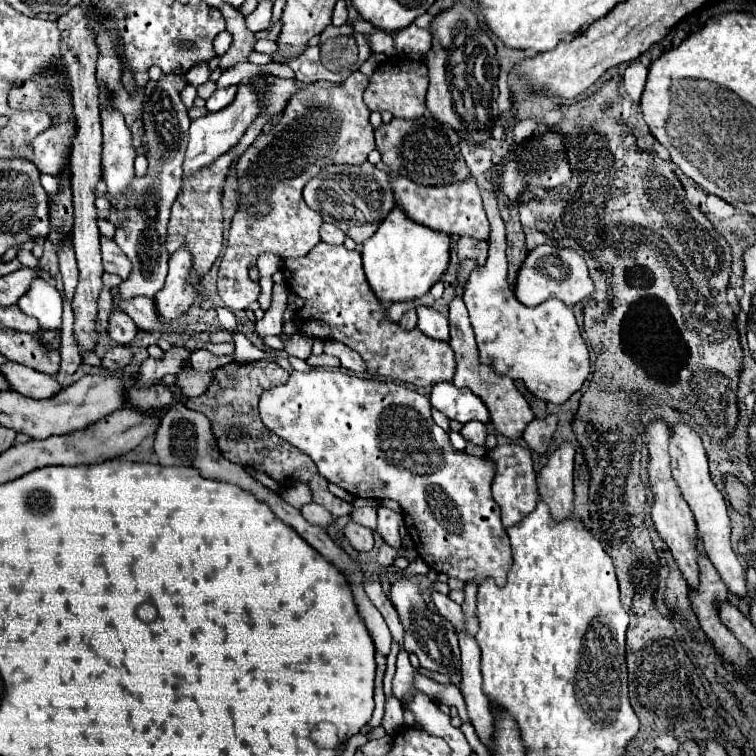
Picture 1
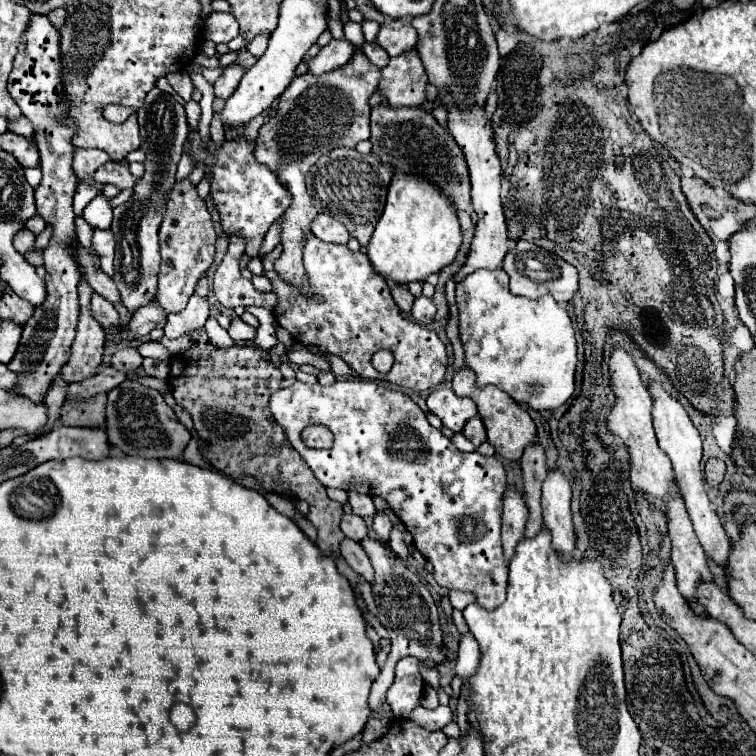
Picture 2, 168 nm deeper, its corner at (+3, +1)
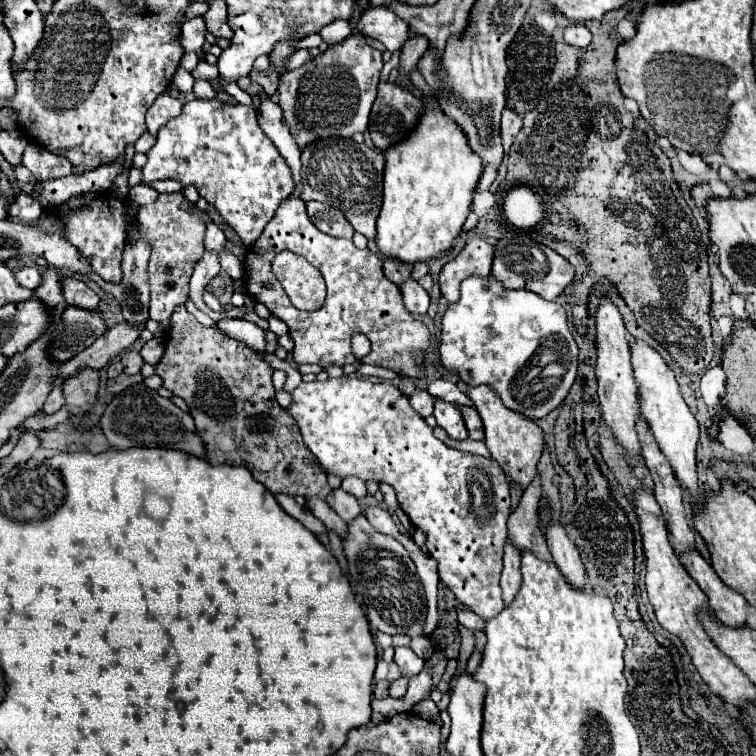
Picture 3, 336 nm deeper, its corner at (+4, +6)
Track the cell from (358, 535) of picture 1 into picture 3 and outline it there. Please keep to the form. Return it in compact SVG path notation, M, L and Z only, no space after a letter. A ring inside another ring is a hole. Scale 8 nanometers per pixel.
M343 489L331 491L329 497L327 497L327 503L345 523L351 523L355 517L361 515L361 507L359 507L357 499L353 495L345 493Z

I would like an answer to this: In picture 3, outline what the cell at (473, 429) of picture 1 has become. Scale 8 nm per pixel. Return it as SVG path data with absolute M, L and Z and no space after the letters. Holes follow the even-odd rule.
M461 407L463 411L463 421L467 425L467 431L469 431L469 437L471 439L477 439L477 441L483 441L485 433L483 433L483 421L477 413L475 407Z

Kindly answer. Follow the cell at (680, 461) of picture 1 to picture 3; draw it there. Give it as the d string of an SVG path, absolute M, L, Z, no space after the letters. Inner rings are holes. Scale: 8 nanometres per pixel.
M631 341L631 363L635 371L635 381L639 385L643 417L647 419L661 453L669 459L677 481L691 495L699 495L697 469L695 469L695 447L699 441L699 423L695 415L689 411L687 403L683 401L673 371L667 367L663 357L643 341Z

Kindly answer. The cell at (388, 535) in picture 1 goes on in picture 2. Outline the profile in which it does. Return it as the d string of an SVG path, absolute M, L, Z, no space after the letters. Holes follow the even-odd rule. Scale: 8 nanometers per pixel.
M378 512L376 516L374 516L374 524L372 524L372 528L374 528L374 532L380 536L380 540L383 540L384 543L387 542L389 538L389 531L392 530L392 523L390 518L384 514L384 512Z

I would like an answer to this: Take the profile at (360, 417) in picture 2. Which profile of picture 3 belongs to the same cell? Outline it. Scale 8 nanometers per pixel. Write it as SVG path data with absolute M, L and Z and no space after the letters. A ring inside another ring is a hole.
M343 375L339 379L301 383L291 393L291 405L285 409L303 435L305 445L315 455L323 471L339 479L359 477L363 481L389 483L399 499L401 509L411 523L427 535L425 547L439 565L439 579L455 597L483 619L499 615L505 607L499 587L501 557L507 539L507 517L511 513L509 481L497 461L453 449L433 435L425 419L413 411L409 399L391 383L373 383L367 377Z

